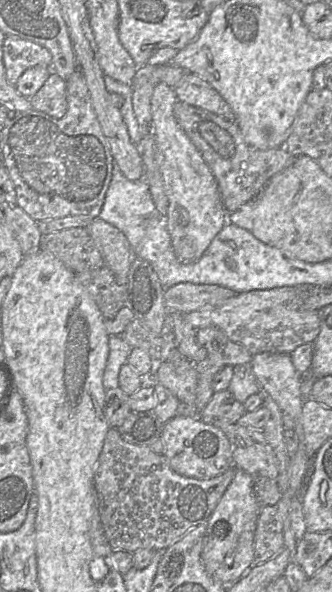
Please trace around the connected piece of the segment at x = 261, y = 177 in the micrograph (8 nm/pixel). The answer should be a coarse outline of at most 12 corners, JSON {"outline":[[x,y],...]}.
{"outline":[[177,101],[177,123],[228,214],[296,159],[248,146],[235,122]]}

